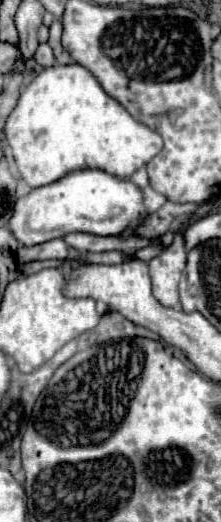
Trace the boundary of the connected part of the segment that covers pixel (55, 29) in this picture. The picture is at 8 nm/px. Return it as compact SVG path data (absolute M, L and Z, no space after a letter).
M55 20L51 26L49 26L49 46L53 48L53 54L55 54L55 58L57 60L63 60L63 64L67 64L69 62L69 56L65 54L65 50L63 50L63 46L61 46L61 22L59 20Z

